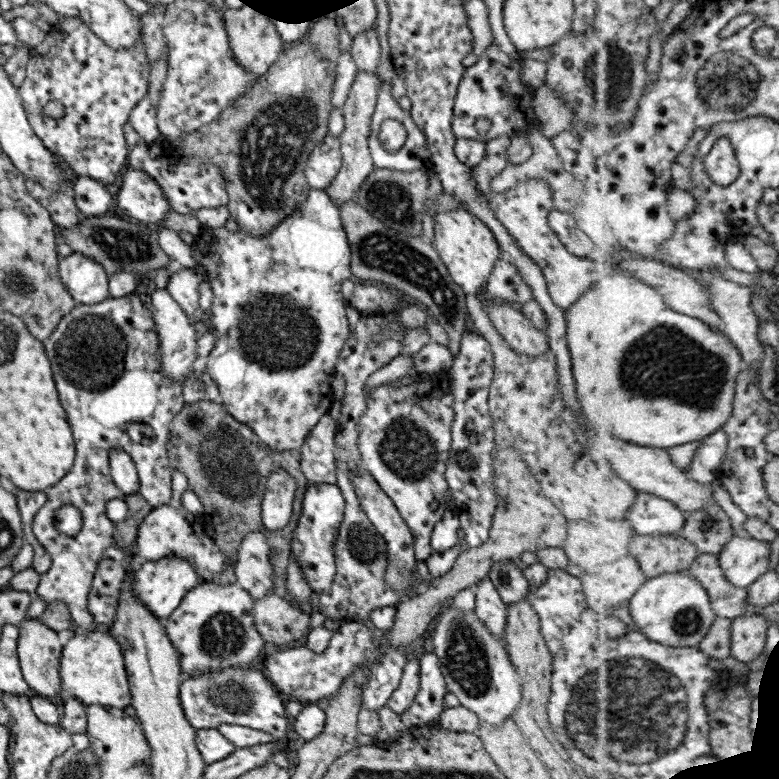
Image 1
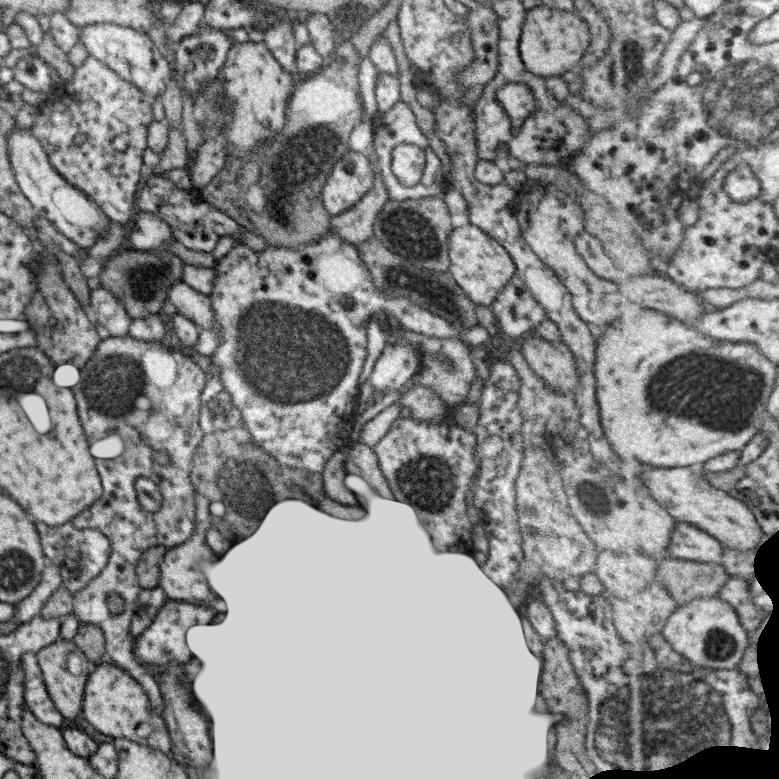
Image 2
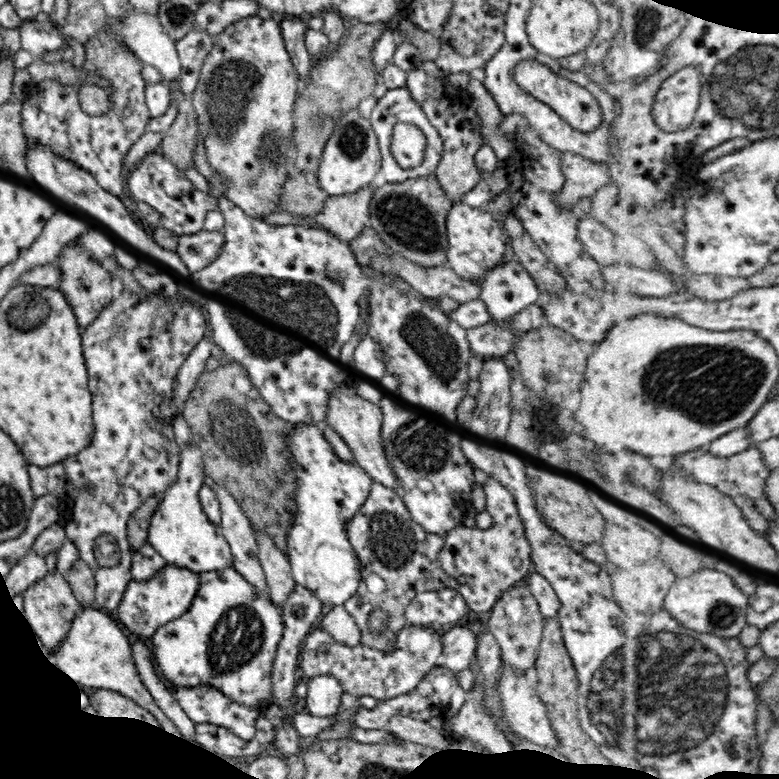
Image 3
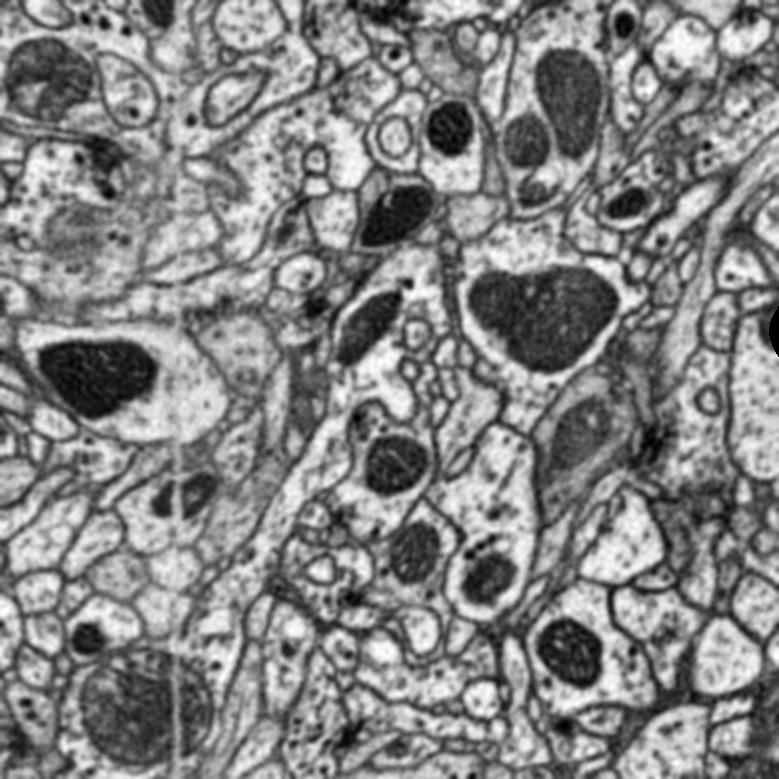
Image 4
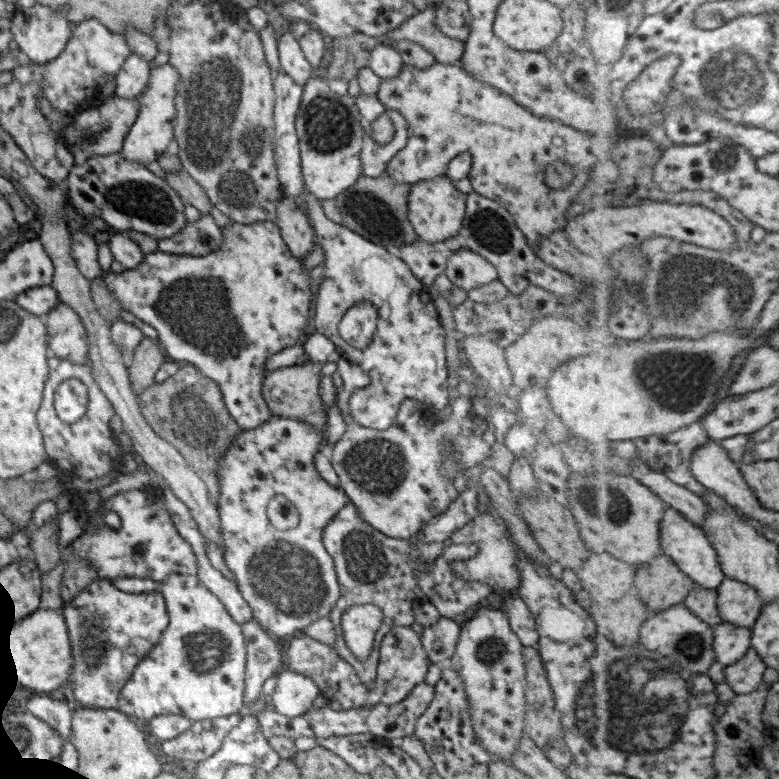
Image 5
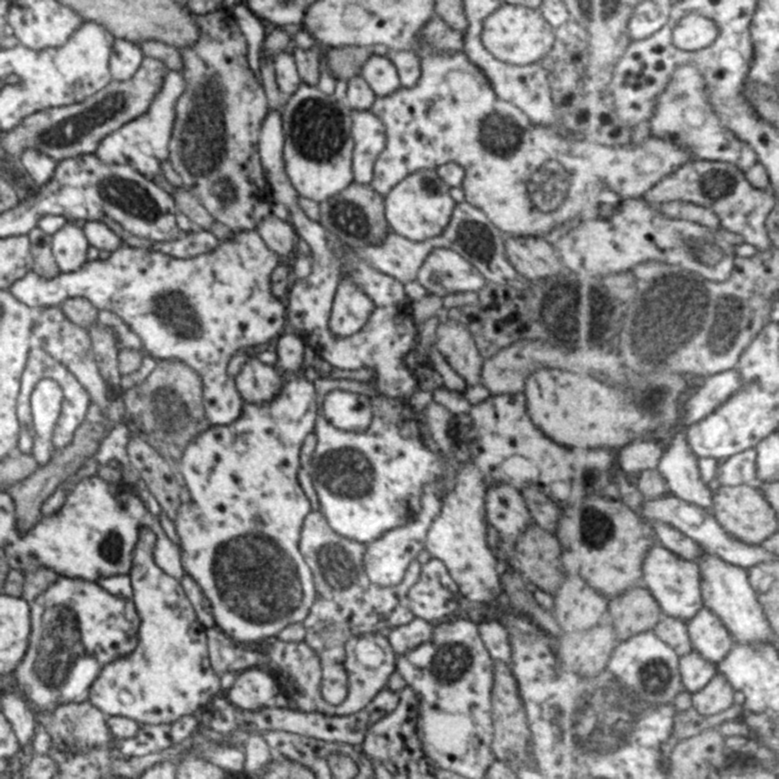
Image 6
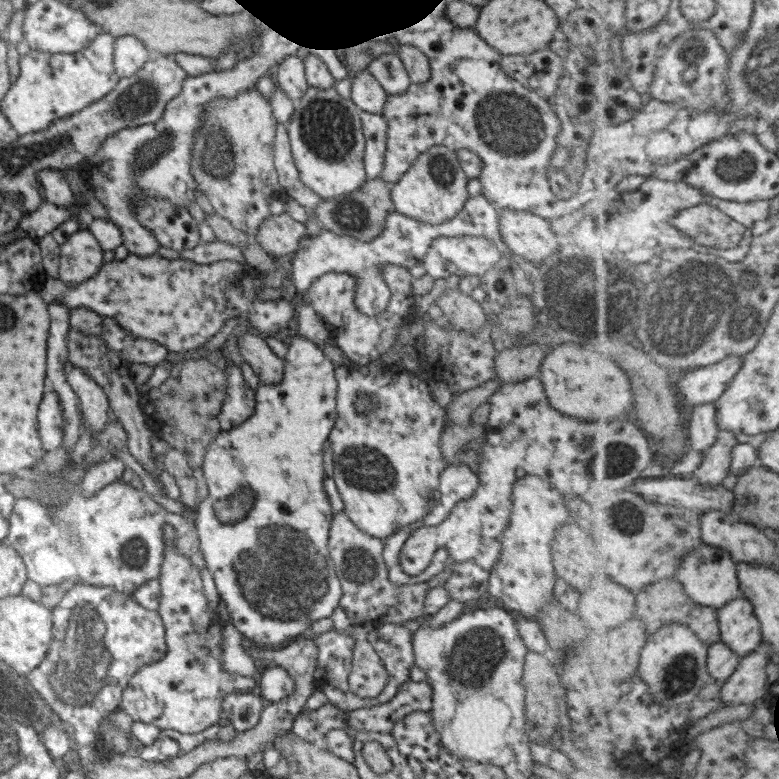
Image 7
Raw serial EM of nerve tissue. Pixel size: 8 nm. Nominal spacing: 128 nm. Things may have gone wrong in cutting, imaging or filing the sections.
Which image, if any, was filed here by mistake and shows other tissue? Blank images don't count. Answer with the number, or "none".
none

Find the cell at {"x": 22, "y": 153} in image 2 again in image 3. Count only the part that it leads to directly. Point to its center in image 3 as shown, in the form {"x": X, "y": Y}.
{"x": 74, "y": 194}

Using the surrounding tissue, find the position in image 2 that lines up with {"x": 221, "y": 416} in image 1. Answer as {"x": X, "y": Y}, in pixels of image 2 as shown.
{"x": 248, "y": 447}

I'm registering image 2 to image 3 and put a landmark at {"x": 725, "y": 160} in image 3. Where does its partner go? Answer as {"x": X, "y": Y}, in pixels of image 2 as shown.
{"x": 719, "y": 172}

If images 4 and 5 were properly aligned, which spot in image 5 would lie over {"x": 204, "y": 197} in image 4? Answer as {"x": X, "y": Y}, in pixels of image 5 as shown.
{"x": 574, "y": 197}

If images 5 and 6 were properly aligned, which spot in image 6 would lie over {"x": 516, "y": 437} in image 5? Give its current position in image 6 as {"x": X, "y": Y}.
{"x": 493, "y": 449}

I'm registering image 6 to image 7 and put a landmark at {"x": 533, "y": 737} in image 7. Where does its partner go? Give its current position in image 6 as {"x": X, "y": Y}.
{"x": 497, "y": 749}

